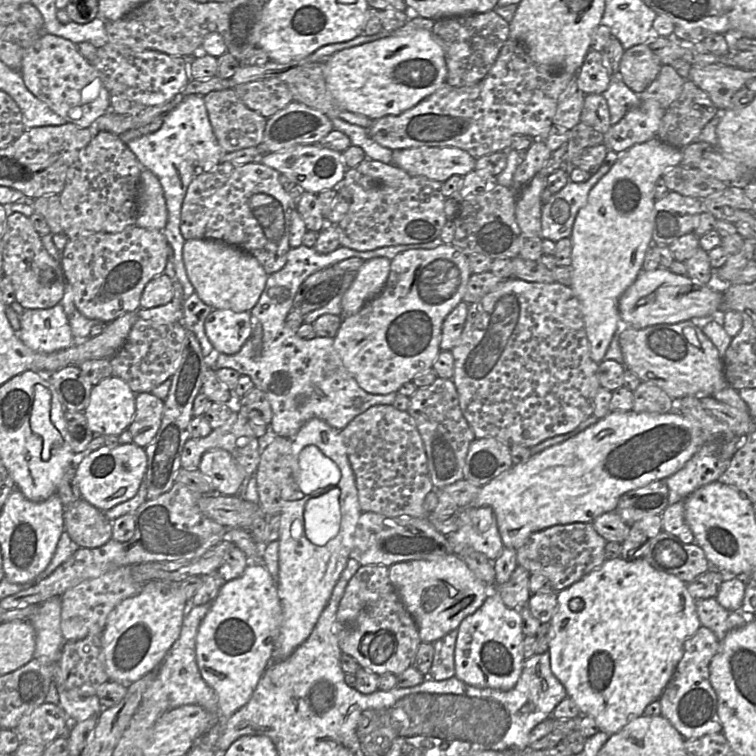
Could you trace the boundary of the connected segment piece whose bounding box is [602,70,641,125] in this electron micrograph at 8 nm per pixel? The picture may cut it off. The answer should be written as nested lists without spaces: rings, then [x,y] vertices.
[[[620,70],[619,77],[611,76],[610,85],[602,95],[608,103],[612,125],[620,122],[629,109],[641,103],[639,94],[627,87],[621,79]]]

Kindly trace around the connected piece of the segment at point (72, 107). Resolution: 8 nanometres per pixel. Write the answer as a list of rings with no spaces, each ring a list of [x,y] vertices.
[[[42,33],[24,56],[20,74],[29,91],[67,123],[89,128],[97,118],[111,111],[110,94],[99,72],[67,39]]]

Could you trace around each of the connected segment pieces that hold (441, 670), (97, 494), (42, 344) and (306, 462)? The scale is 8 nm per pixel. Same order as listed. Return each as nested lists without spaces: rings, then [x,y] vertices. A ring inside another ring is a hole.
[[[454,629],[433,643],[434,658],[428,678],[440,681],[455,676],[454,652],[457,633],[457,629]]]
[[[134,443],[117,447],[103,446],[80,460],[76,460],[76,480],[81,498],[106,512],[116,505],[133,498],[147,471],[145,449]]]
[[[60,303],[47,309],[26,309],[20,324],[19,338],[35,352],[52,353],[76,342]]]
[[[306,446],[297,462],[297,484],[300,491],[309,495],[328,486],[337,486],[341,477],[338,466],[319,448]]]

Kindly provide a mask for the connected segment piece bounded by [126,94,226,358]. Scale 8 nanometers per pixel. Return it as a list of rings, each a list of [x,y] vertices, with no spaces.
[[[186,95],[183,101],[165,117],[162,126],[156,132],[132,139],[126,145],[135,154],[143,168],[157,176],[163,188],[168,212],[163,233],[173,248],[176,276],[184,290],[182,325],[195,334],[202,353],[207,358],[214,347],[206,335],[204,324],[207,316],[214,309],[200,299],[189,280],[183,261],[185,239],[180,229],[181,210],[189,184],[198,174],[210,171],[221,163],[222,157],[226,154],[213,132],[203,96]]]

